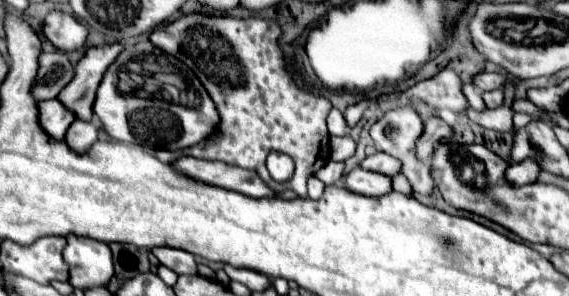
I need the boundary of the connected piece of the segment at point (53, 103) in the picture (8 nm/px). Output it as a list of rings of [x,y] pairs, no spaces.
[[[45,100],[39,104],[39,124],[43,124],[43,130],[53,140],[63,140],[73,120],[75,116],[63,104],[59,104],[59,100]]]

